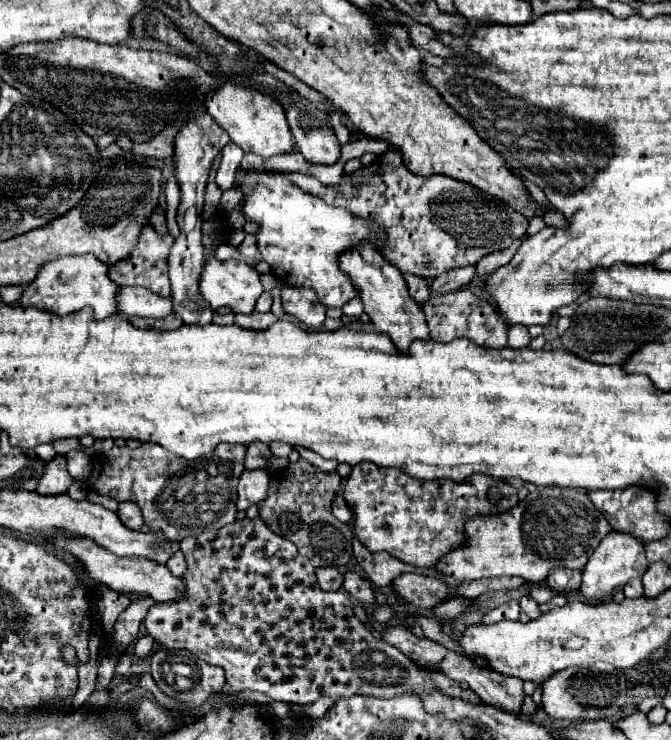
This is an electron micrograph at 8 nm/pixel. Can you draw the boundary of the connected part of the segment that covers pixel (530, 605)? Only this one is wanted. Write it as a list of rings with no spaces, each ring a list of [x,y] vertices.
[[[522,596],[520,598],[520,608],[530,616],[530,618],[538,618],[542,612],[540,612],[540,608],[538,608],[538,604],[536,604],[536,600],[532,600],[530,596]]]

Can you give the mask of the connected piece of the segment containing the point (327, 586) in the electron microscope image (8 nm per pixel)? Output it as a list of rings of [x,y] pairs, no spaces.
[[[316,568],[318,584],[322,590],[340,590],[342,588],[342,574],[336,568]]]

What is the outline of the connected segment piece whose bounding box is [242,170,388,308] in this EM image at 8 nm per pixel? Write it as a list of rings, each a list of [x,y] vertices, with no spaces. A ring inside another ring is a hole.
[[[246,170],[242,182],[244,212],[248,220],[260,224],[258,250],[262,260],[272,268],[272,274],[286,286],[304,286],[316,292],[324,306],[342,308],[358,296],[350,276],[340,270],[338,256],[356,246],[374,246],[382,250],[388,244],[388,234],[376,222],[358,218],[346,208],[334,208],[290,184],[284,174],[268,174]]]

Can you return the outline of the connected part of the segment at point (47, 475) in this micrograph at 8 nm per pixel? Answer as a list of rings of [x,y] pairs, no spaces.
[[[54,456],[54,460],[46,462],[44,474],[38,482],[36,492],[42,495],[66,494],[74,480],[67,471],[67,460],[64,456]]]

